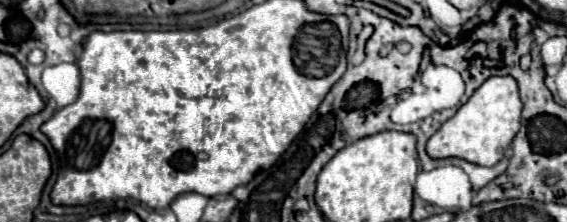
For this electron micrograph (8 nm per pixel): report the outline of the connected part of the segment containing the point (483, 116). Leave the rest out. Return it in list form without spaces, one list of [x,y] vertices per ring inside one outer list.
[[[513,76],[487,78],[473,96],[427,140],[427,154],[431,158],[463,158],[473,164],[497,164],[511,146],[515,132],[521,126],[521,108],[517,82]]]

